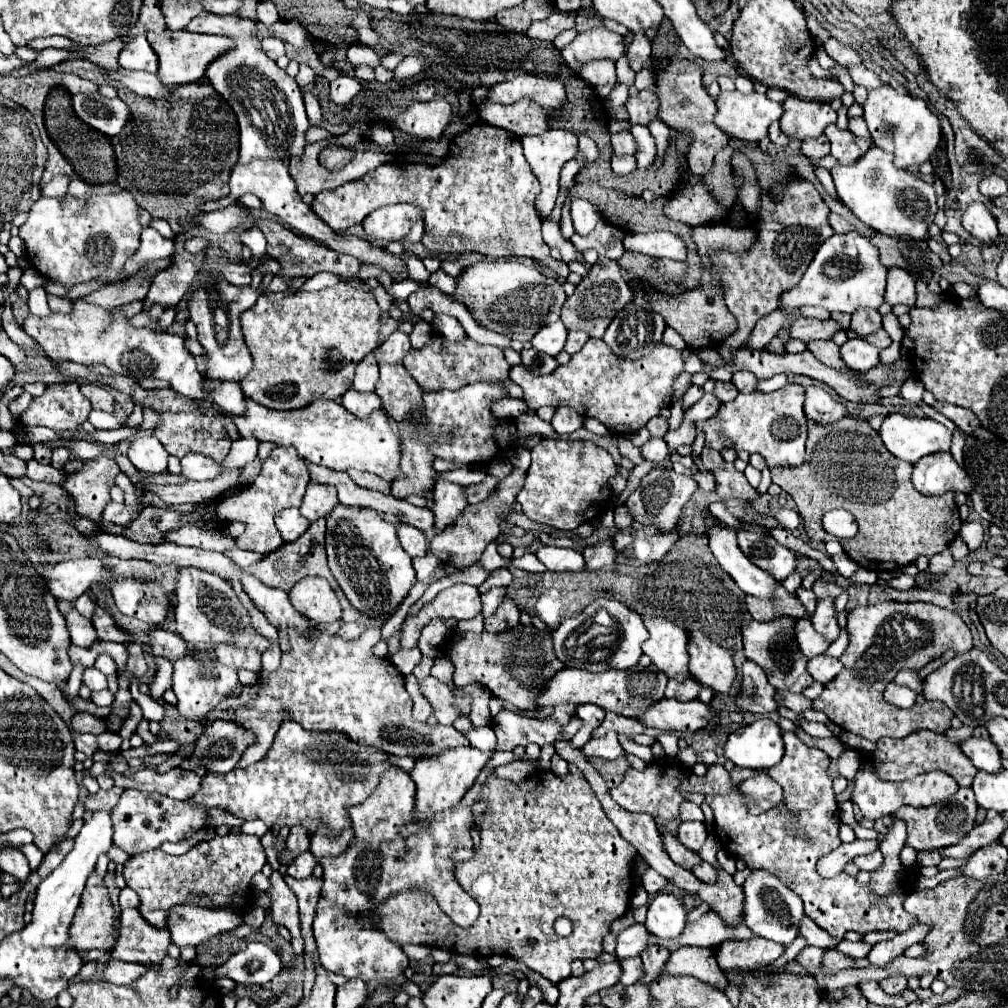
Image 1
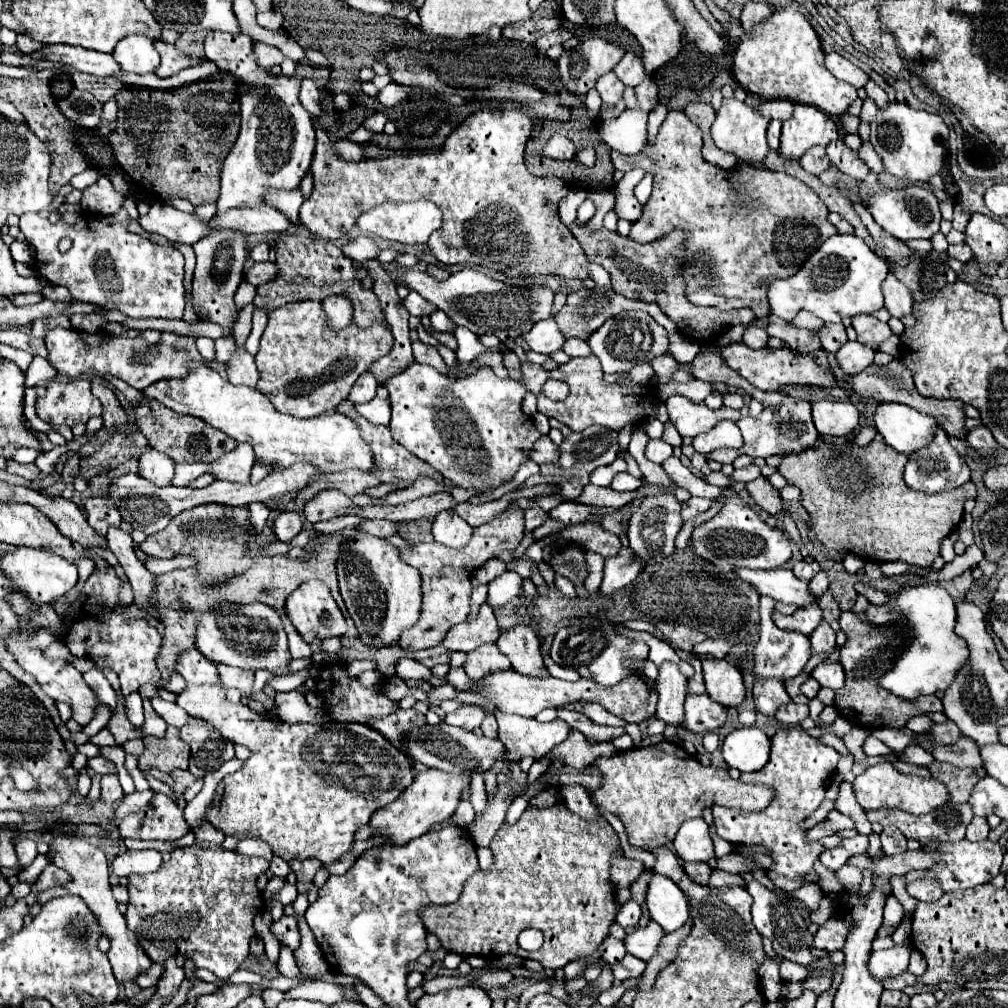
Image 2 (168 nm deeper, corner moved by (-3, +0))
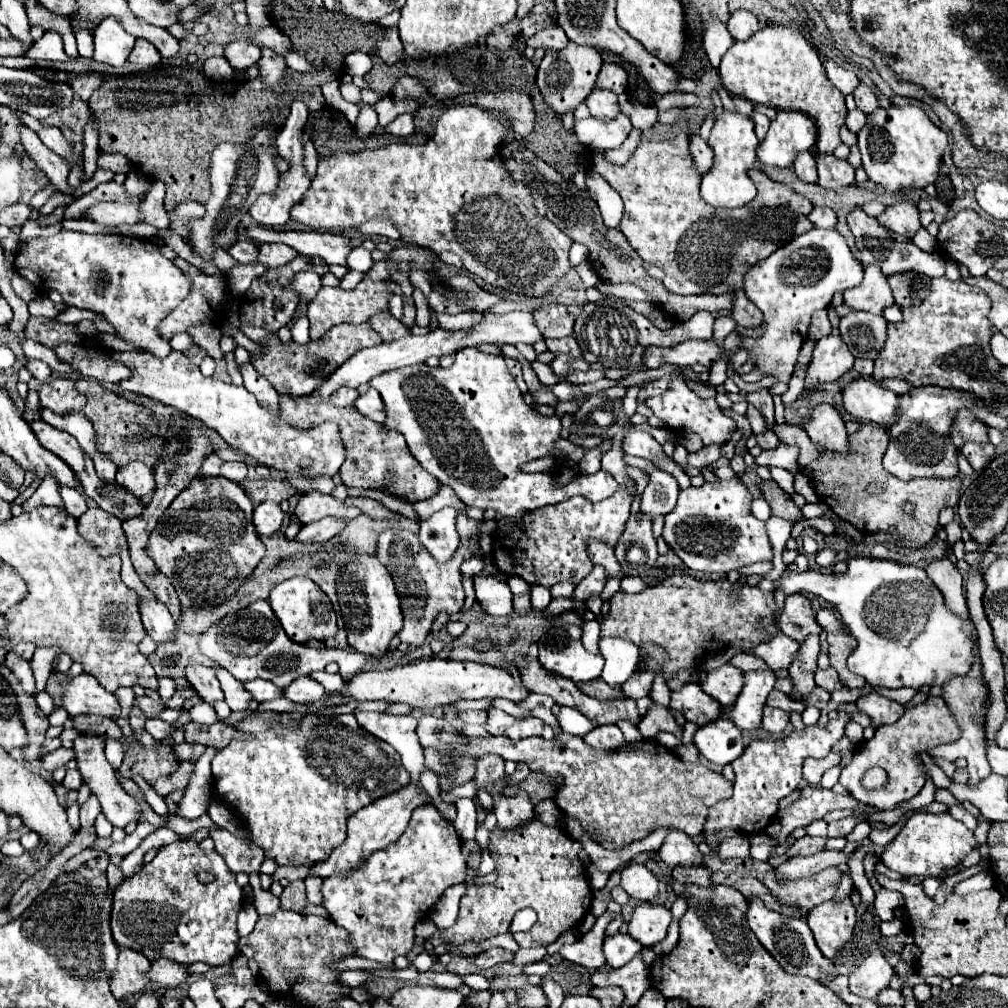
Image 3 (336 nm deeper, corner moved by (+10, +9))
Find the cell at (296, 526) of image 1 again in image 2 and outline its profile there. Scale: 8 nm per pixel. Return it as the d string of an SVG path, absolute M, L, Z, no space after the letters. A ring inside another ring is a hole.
M288 510L282 512L276 520L274 520L274 534L278 536L280 542L288 542L292 540L296 534L302 532L302 518L298 512Z

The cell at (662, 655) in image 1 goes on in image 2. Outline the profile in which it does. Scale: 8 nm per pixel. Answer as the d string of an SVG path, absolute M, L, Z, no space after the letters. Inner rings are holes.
M664 662L658 666L658 708L656 716L666 722L680 726L684 720L684 700L688 696L688 678L680 672L680 668L674 662Z

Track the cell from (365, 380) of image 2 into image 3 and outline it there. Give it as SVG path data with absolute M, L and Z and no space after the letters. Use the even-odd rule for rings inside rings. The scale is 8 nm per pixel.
M341 387L331 395L331 403L335 403L335 407L349 407L355 399L357 399L357 391L349 387Z

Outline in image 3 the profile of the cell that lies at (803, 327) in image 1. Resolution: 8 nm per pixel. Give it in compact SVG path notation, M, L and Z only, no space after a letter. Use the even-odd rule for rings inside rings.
M743 289L735 291L735 309L731 311L731 317L743 329L757 327L763 321L761 311L747 299L747 295L743 293Z

